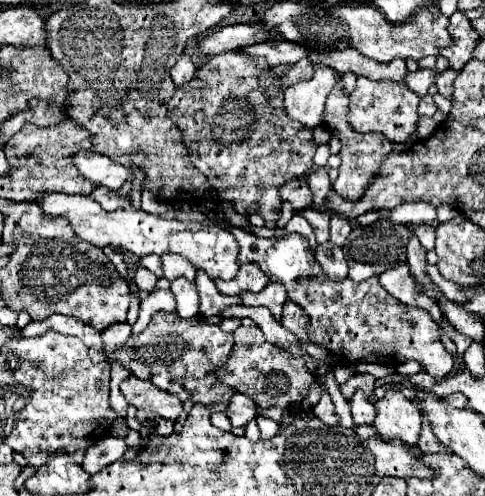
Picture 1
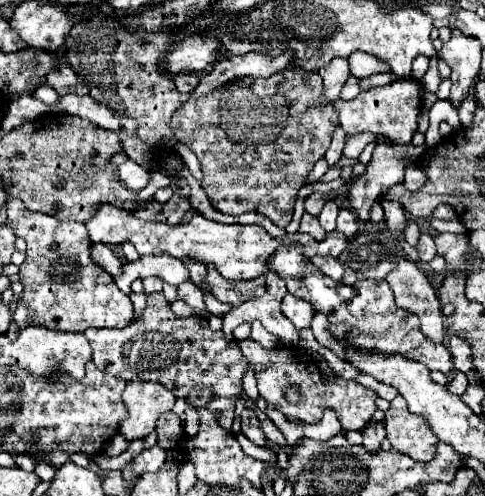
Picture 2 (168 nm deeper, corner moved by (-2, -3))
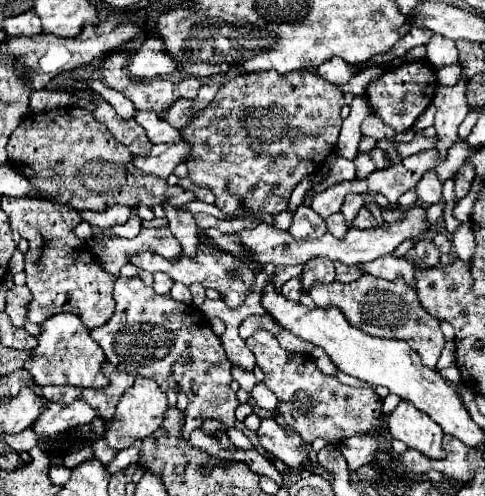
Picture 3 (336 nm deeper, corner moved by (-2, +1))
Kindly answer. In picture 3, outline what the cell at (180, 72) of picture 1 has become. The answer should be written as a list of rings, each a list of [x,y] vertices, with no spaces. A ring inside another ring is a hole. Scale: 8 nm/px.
[[[186,77],[178,83],[178,95],[186,99],[194,99],[198,93],[198,87],[200,87],[200,81],[196,77]]]

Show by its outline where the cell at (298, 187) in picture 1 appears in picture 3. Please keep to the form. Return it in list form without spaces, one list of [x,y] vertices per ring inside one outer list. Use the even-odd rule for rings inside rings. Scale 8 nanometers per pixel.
[[[356,179],[352,183],[350,181],[344,181],[344,183],[338,183],[338,185],[332,185],[326,191],[314,195],[310,207],[320,217],[328,217],[328,215],[340,211],[346,195],[350,195],[350,193],[366,193],[368,187],[370,187],[370,181],[368,179]]]

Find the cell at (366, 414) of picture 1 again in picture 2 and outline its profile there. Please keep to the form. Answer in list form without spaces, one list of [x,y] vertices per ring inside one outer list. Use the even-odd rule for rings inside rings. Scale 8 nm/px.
[[[370,421],[368,429],[364,431],[364,447],[366,447],[366,451],[368,453],[378,453],[384,437],[386,437],[384,425],[382,423],[376,423],[376,421]]]

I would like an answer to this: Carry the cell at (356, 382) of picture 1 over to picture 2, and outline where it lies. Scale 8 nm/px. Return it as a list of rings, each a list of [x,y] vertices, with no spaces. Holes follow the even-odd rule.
[[[252,338],[238,342],[238,345],[253,370],[256,371],[260,395],[266,403],[274,405],[284,415],[292,415],[304,423],[318,423],[326,409],[336,411],[336,417],[342,423],[344,431],[362,429],[376,411],[376,391],[362,387],[356,381],[346,381],[340,377],[332,377],[330,381],[322,381],[316,361],[298,361],[298,351],[288,347],[265,349]]]

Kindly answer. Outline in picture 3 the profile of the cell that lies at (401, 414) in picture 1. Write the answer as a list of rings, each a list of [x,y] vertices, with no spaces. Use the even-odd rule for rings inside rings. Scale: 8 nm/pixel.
[[[400,401],[398,407],[386,417],[386,427],[392,439],[404,441],[408,447],[420,451],[430,459],[442,459],[442,429],[430,419],[428,413],[422,413],[410,401]]]

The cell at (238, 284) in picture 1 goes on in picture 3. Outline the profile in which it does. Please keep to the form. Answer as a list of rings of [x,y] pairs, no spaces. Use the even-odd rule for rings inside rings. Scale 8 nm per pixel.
[[[202,243],[200,249],[198,249],[198,255],[194,259],[190,257],[184,257],[180,255],[178,259],[174,261],[168,261],[168,259],[162,259],[160,255],[156,253],[142,253],[142,255],[134,255],[130,259],[134,265],[142,267],[144,271],[148,273],[156,273],[156,271],[162,271],[166,275],[170,275],[174,281],[178,283],[184,283],[184,285],[192,285],[192,283],[202,283],[204,287],[210,287],[214,291],[220,293],[222,301],[230,307],[230,309],[236,309],[238,305],[242,305],[242,301],[246,299],[246,295],[250,293],[250,289],[254,287],[254,271],[248,269],[248,265],[244,261],[236,261],[234,257],[230,257],[230,253],[218,249],[216,245],[212,243]]]

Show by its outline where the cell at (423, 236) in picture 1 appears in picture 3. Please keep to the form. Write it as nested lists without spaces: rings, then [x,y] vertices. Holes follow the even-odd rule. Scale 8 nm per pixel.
[[[428,239],[418,241],[416,247],[414,247],[414,251],[416,251],[416,255],[420,257],[420,261],[422,261],[424,265],[430,265],[430,267],[438,265],[440,251],[438,251],[438,247],[436,247],[432,241],[428,241]]]

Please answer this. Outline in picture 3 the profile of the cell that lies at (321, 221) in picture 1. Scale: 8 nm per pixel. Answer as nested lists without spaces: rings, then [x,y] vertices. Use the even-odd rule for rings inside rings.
[[[300,205],[294,213],[294,221],[288,229],[288,233],[292,233],[296,239],[318,239],[326,233],[326,223],[324,219],[314,213],[312,207],[306,207],[306,205]]]

